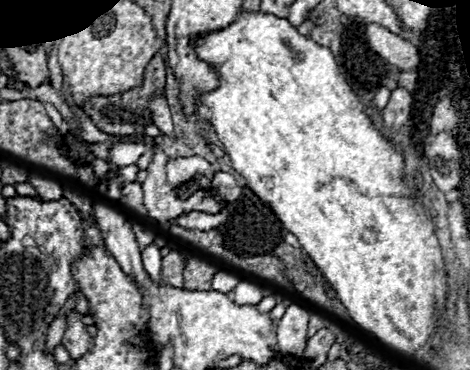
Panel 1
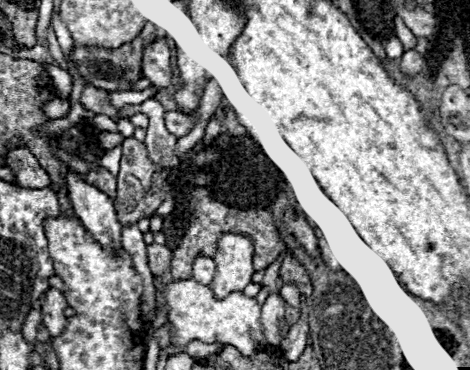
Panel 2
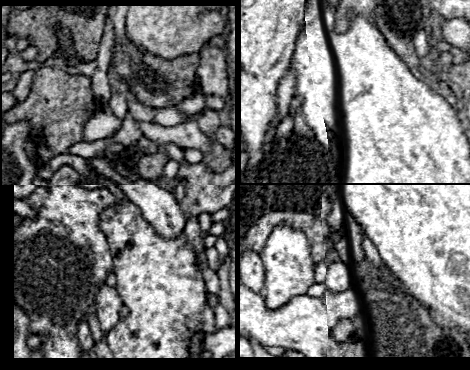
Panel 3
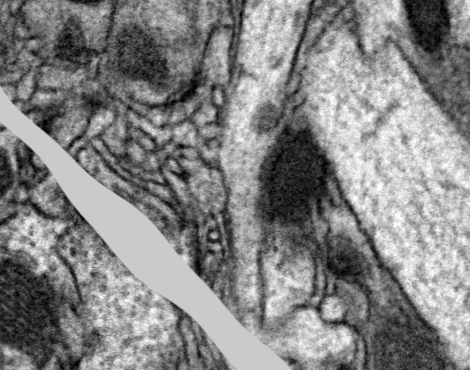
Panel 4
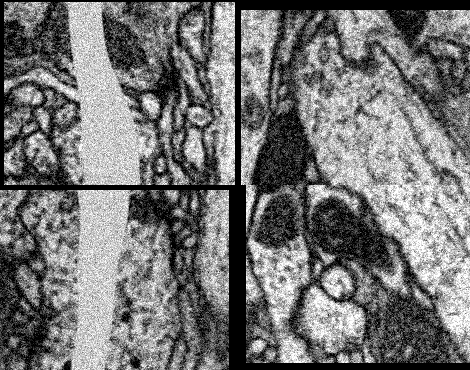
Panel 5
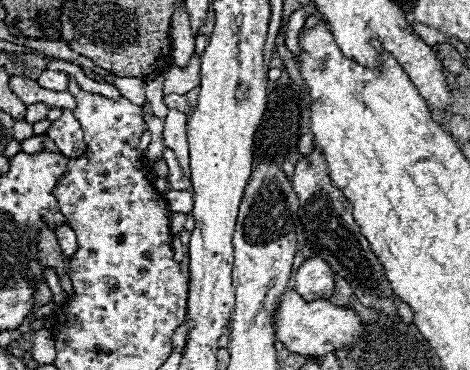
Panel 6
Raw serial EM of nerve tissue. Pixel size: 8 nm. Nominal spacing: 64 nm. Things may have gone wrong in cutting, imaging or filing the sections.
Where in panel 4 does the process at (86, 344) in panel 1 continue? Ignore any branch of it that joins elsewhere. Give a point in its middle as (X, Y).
(72, 333)

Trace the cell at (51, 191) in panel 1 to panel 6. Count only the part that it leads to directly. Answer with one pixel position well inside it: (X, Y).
(29, 147)

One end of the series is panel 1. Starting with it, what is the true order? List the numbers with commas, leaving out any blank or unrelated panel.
1, 2, 3, 4, 5, 6

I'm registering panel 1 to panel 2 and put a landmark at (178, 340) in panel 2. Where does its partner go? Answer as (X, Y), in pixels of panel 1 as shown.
(192, 356)

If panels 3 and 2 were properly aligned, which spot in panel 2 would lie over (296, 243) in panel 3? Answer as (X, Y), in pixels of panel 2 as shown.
(244, 240)

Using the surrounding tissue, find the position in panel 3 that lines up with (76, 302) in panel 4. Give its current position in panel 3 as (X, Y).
(107, 272)

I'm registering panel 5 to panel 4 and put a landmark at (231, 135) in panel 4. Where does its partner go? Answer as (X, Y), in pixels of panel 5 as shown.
(225, 120)

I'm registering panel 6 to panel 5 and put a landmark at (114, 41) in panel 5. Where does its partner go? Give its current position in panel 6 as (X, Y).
(113, 26)

